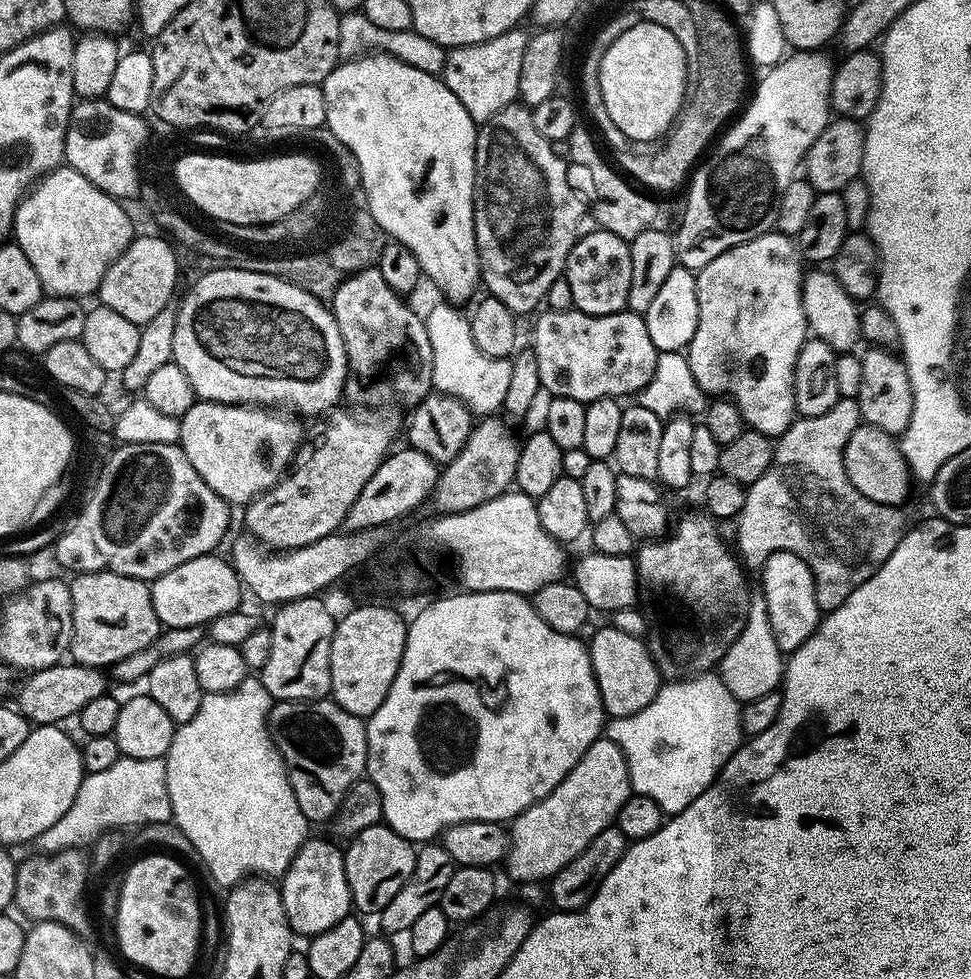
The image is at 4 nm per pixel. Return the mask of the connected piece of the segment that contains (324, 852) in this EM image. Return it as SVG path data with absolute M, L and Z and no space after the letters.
M309 838L298 850L278 884L288 924L297 937L311 938L338 926L353 911L350 886L346 882L344 853L328 840Z

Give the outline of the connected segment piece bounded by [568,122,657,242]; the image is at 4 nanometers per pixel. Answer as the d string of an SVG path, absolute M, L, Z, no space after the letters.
M577 122L574 130L569 134L568 140L571 163L573 165L575 165L574 163L581 164L584 167L584 172L592 179L592 188L596 191L596 205L593 208L591 205L590 216L592 212L593 218L597 220L596 224L601 229L620 235L624 240L630 242L638 234L642 234L642 230L651 228L657 223L656 204L651 200L651 195L645 194L639 187L633 186L612 164L613 169L600 157L600 152L596 149L597 137L591 131L589 132L584 129L583 123Z

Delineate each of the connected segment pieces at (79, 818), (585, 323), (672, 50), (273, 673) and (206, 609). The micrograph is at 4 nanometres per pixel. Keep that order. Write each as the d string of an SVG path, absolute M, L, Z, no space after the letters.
M121 756L114 766L106 770L89 772L84 777L82 786L78 786L78 794L74 794L74 803L70 805L70 810L50 826L50 830L43 832L34 844L41 853L61 852L67 848L79 849L80 844L91 845L101 832L112 829L139 830L143 824L157 824L172 820L172 807L170 806L170 794L166 790L166 766L161 758L130 758Z
M544 310L536 318L536 325L532 328L530 351L538 362L538 378L545 393L585 402L598 398L615 400L625 398L624 396L635 397L654 376L658 353L654 342L650 342L650 330L646 330L646 322L639 312L623 310L605 316L587 316L577 310Z
M642 20L638 26L631 27L626 34L621 34L614 42L610 42L610 46L602 54L602 62L600 63L600 73L598 74L598 82L602 86L602 102L606 102L606 114L610 114L610 122L614 122L614 126L618 126L618 130L622 130L622 134L626 134L629 142L636 140L656 140L659 141L676 123L682 107L686 103L686 93L690 88L690 75L688 73L688 58L683 53L682 45L666 30L663 26L654 25L654 23Z
M319 595L292 600L275 609L276 617L270 621L274 643L270 658L259 673L273 701L322 700L332 691L330 678L330 646L334 638L337 617L320 601Z
M220 554L190 558L174 570L166 570L157 580L151 581L150 598L154 602L154 614L158 614L164 628L199 628L211 624L214 618L230 614L241 607L240 575L231 563Z

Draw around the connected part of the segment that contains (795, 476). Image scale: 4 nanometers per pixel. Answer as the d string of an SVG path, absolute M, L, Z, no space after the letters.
M841 398L826 414L793 420L775 441L772 465L766 474L747 485L746 506L735 519L734 544L739 559L749 569L760 570L770 554L798 554L816 577L816 597L824 614L842 606L855 588L884 565L906 531L897 505L874 502L866 494L858 494L846 474L846 442L861 422L856 398Z

